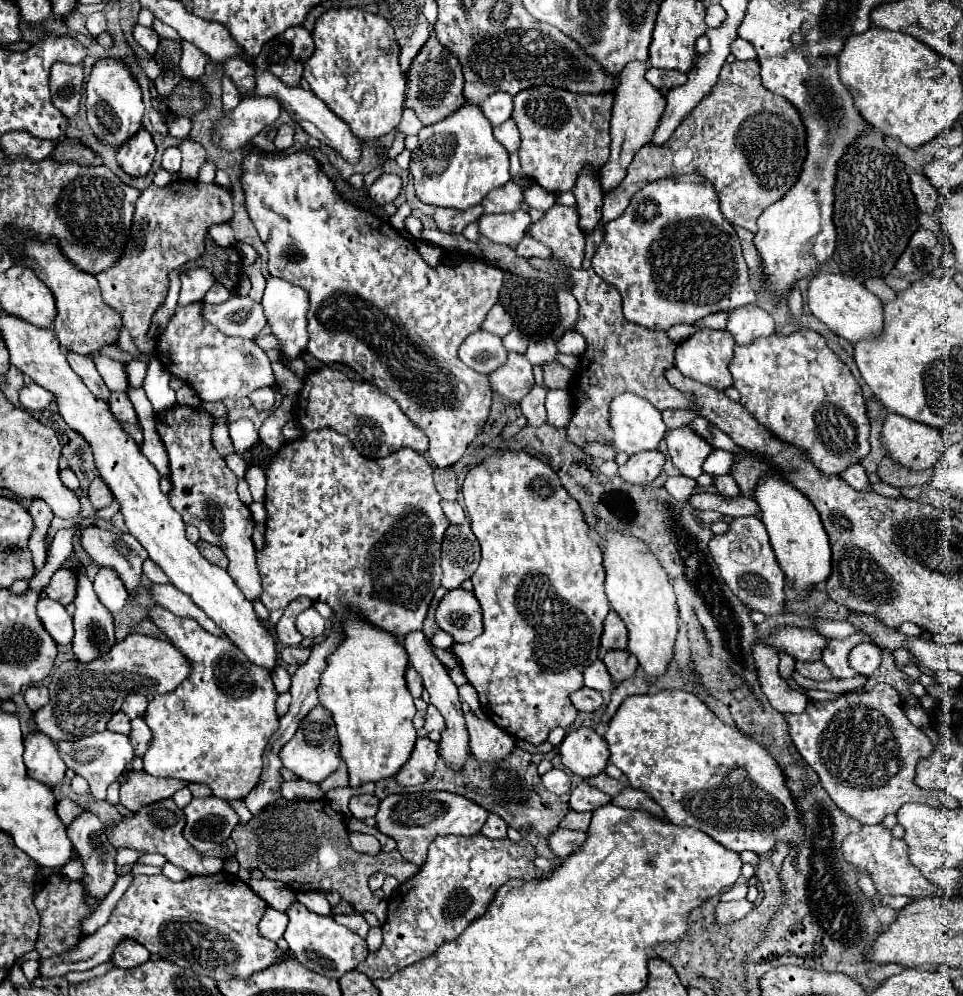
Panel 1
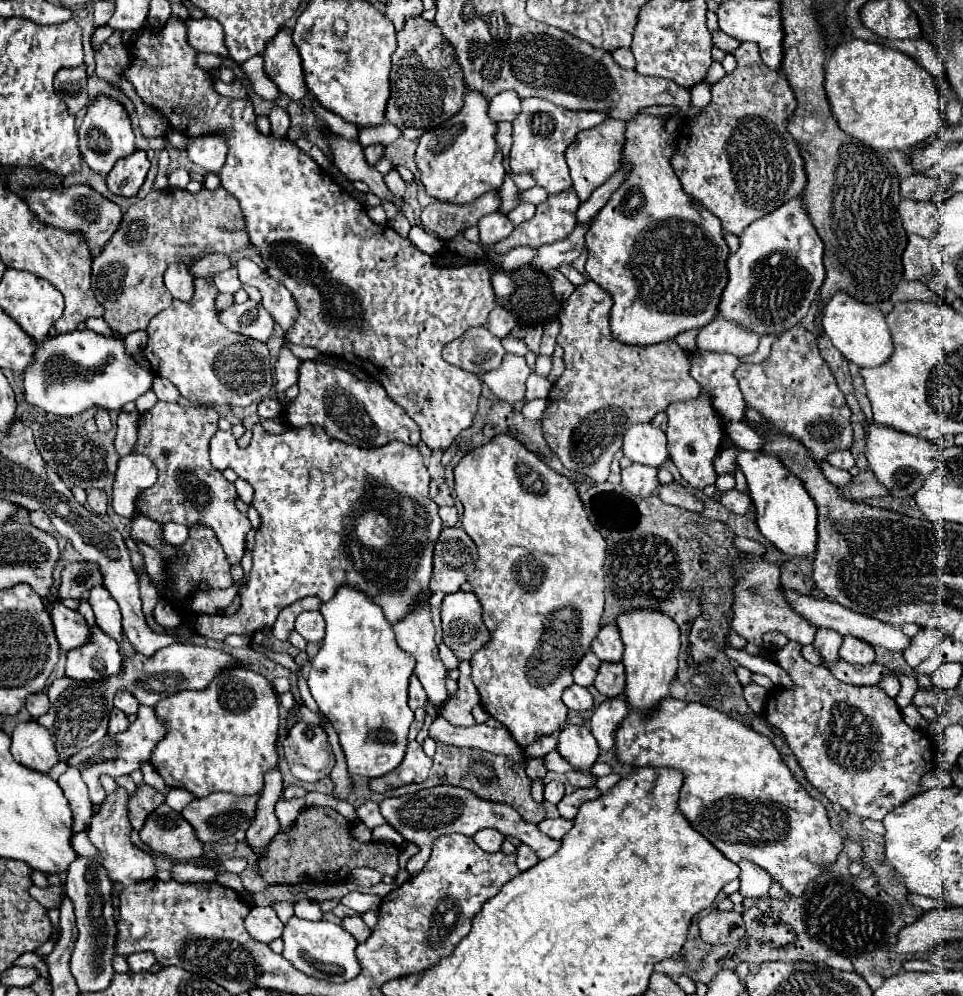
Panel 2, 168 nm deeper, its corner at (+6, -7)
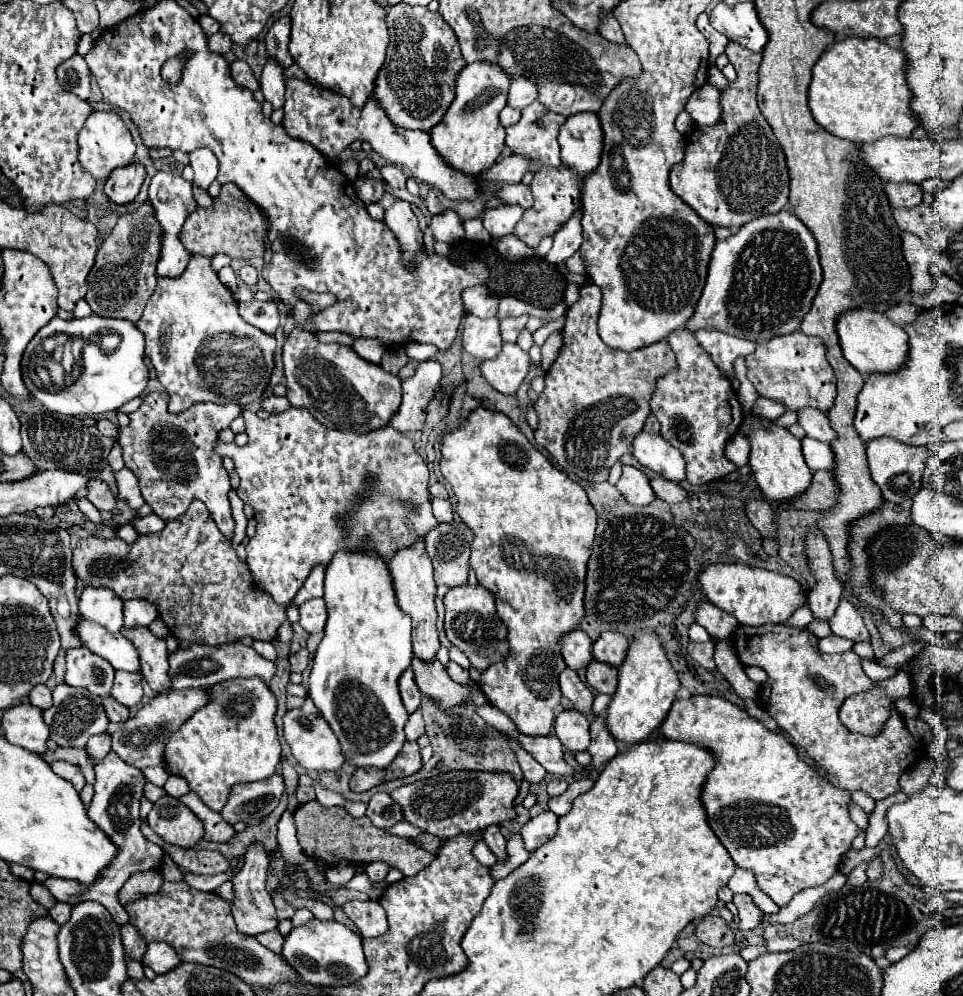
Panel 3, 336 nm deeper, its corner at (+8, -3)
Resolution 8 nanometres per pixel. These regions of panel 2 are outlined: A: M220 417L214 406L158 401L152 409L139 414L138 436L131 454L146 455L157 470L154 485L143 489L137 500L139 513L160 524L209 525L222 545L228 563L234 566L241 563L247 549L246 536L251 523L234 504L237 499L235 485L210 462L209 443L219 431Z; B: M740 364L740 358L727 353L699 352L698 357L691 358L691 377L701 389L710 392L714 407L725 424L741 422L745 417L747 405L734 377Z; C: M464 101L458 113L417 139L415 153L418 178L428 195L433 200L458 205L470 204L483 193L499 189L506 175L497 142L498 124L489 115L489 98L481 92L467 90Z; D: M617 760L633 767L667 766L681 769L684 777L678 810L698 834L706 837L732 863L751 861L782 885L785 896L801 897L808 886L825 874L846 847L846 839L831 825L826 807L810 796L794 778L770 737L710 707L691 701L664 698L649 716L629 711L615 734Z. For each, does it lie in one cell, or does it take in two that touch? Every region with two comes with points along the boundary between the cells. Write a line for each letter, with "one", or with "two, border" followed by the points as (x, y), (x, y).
A: one
B: one
C: one
D: one

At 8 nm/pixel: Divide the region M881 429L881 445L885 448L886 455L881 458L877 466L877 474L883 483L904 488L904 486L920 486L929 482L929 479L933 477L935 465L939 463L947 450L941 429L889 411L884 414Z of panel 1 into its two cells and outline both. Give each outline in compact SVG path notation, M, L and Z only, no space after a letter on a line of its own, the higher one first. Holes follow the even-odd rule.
M887 411L884 414L881 429L881 445L885 448L887 456L909 470L930 469L939 463L947 450L941 429L921 424L896 413Z
M887 454L881 458L880 464L877 466L877 474L883 483L897 486L897 488L926 484L933 477L933 471L935 471L935 465L927 470L909 470L906 466L893 461L893 458Z

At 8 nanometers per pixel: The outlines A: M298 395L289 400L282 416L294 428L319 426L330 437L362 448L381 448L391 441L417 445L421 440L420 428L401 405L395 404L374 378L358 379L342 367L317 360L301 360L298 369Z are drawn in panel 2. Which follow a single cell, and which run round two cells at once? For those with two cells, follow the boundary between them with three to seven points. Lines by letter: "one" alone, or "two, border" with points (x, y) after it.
A: one

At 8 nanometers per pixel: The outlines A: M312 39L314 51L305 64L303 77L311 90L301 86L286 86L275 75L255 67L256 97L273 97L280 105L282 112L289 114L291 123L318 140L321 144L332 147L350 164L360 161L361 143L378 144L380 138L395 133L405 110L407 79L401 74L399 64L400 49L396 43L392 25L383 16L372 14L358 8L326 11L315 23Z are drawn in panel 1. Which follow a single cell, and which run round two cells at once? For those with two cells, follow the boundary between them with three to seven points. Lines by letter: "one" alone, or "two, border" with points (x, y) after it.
A: two, border (310, 91), (345, 121), (349, 129), (361, 142)

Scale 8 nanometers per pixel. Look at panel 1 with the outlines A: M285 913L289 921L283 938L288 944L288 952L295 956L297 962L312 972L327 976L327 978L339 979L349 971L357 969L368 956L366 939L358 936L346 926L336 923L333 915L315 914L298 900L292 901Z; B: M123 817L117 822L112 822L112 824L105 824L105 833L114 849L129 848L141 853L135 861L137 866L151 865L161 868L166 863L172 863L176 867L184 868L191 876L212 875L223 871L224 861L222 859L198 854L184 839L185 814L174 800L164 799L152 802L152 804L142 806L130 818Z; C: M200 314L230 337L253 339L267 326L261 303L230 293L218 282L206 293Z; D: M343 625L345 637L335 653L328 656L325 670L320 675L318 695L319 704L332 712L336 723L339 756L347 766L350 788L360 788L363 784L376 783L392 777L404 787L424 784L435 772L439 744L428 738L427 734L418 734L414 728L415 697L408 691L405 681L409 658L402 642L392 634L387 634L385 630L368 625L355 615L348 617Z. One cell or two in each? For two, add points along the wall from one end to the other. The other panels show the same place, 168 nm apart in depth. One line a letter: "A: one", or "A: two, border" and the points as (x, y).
A: one
B: two, border (141, 853), (146, 851), (159, 853), (167, 862)
C: two, border (234, 294), (226, 301), (217, 304), (204, 301)
D: two, border (418, 734), (409, 757), (395, 774), (395, 777)

